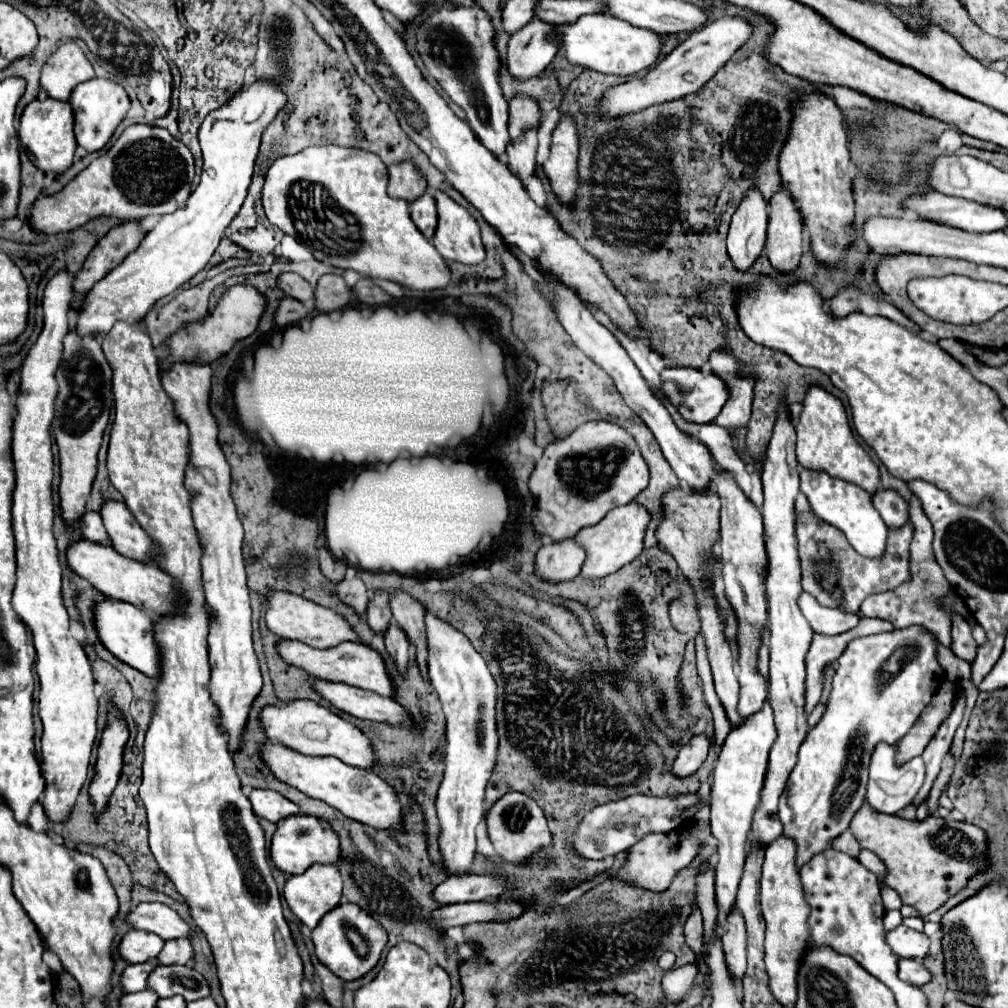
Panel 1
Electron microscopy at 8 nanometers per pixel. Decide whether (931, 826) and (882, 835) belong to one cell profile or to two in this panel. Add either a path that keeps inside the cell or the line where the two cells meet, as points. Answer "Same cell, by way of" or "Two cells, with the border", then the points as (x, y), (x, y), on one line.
Same cell, by way of (887, 837)

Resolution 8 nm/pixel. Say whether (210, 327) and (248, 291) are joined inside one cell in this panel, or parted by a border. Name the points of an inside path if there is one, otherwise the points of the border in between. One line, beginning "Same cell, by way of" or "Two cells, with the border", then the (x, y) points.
Same cell, by way of (220, 322)

